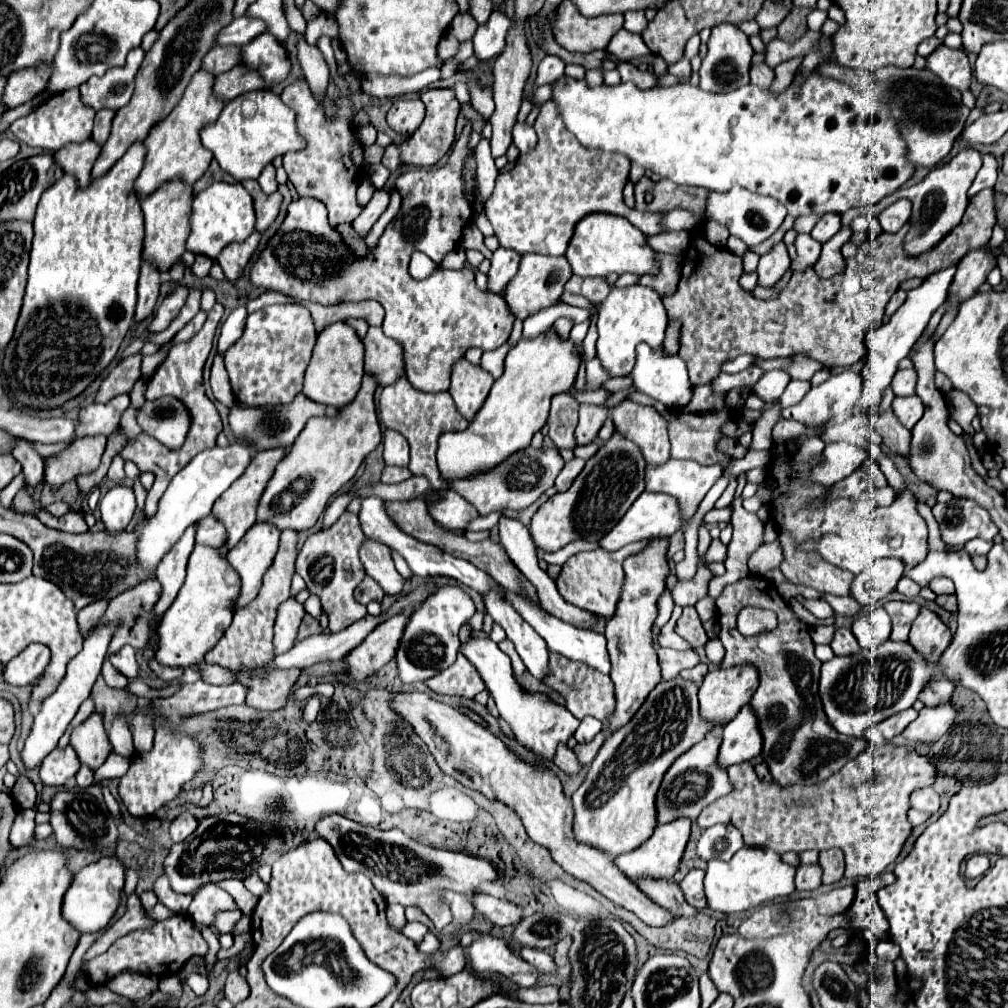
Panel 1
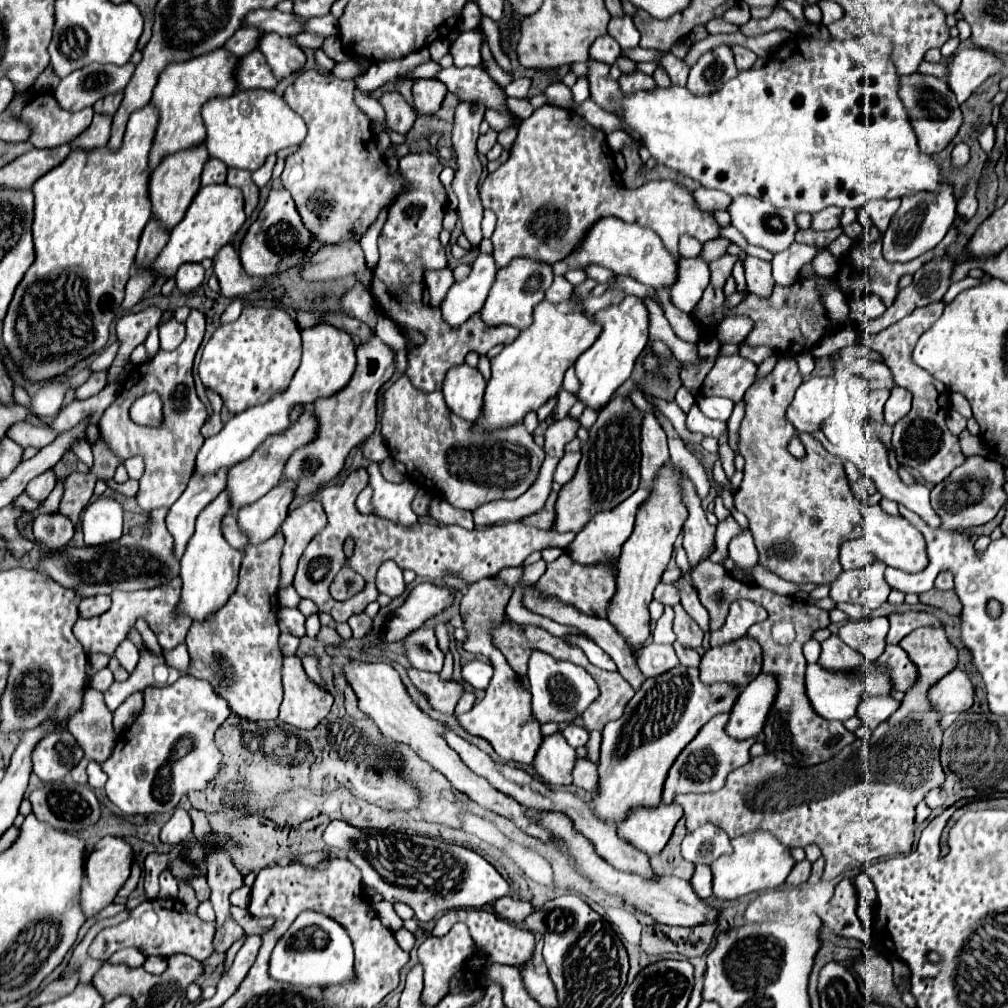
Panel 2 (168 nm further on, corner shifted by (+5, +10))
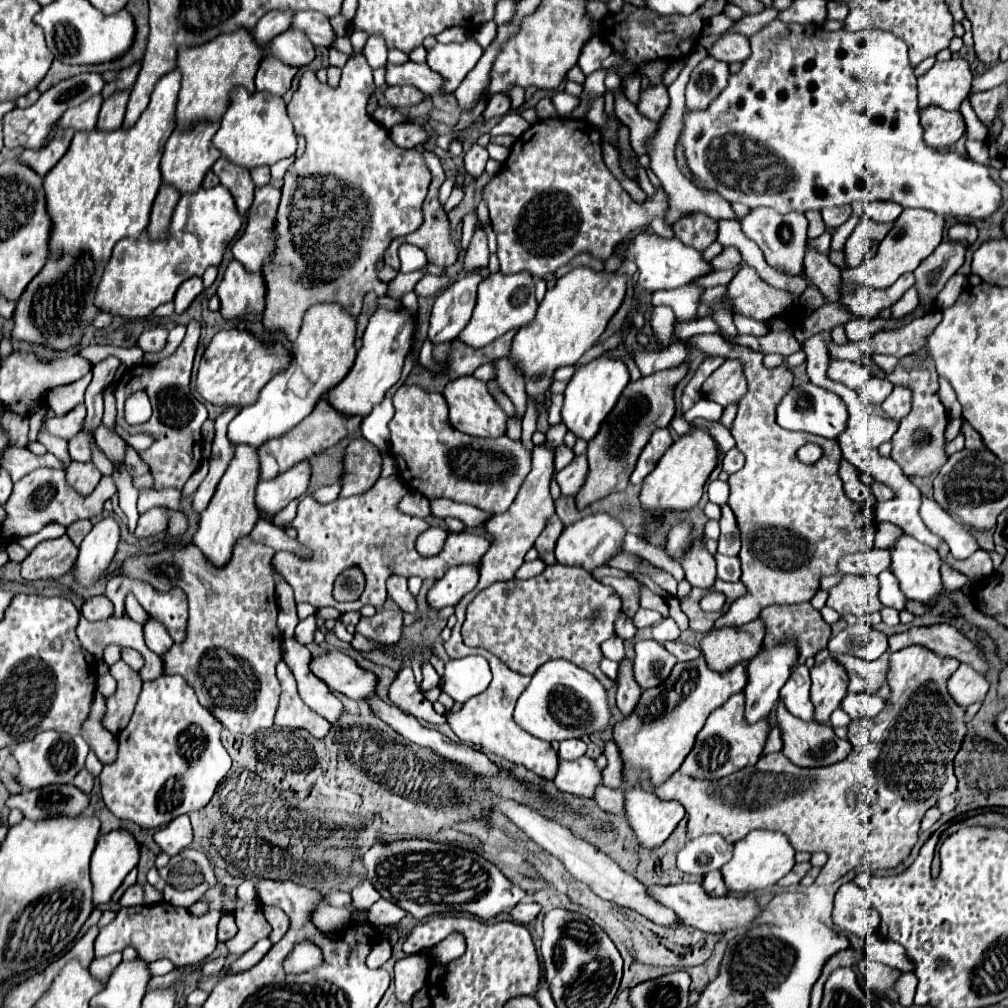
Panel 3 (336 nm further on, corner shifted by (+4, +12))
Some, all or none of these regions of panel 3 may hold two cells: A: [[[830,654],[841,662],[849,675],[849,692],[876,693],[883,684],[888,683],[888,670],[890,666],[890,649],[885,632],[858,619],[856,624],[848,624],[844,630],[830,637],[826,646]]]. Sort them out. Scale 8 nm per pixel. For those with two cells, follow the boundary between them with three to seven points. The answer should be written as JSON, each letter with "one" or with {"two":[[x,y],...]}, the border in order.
{"A":{"two":[[887,648],[880,656],[871,661],[853,654],[836,653],[834,655]]}}

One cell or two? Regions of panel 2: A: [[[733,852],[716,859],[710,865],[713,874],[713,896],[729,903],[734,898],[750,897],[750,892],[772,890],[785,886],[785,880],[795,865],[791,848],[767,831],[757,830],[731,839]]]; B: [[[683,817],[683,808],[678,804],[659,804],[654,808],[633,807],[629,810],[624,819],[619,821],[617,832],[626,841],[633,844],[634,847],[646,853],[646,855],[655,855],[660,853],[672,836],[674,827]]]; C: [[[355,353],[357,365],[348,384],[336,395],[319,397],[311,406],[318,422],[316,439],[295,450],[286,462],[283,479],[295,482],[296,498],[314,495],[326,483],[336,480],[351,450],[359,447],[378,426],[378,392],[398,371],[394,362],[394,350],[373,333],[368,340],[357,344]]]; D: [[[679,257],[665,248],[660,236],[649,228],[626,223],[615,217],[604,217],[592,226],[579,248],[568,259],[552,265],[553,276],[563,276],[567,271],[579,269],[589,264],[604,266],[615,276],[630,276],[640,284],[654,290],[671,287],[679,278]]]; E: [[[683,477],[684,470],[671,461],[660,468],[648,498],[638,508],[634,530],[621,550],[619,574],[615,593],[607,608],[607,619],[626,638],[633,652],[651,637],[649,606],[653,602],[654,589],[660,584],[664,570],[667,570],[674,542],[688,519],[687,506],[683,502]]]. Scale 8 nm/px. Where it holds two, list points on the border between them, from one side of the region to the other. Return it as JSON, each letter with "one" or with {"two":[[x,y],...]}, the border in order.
{"A":"one","B":"one","C":"one","D":"one","E":"one"}

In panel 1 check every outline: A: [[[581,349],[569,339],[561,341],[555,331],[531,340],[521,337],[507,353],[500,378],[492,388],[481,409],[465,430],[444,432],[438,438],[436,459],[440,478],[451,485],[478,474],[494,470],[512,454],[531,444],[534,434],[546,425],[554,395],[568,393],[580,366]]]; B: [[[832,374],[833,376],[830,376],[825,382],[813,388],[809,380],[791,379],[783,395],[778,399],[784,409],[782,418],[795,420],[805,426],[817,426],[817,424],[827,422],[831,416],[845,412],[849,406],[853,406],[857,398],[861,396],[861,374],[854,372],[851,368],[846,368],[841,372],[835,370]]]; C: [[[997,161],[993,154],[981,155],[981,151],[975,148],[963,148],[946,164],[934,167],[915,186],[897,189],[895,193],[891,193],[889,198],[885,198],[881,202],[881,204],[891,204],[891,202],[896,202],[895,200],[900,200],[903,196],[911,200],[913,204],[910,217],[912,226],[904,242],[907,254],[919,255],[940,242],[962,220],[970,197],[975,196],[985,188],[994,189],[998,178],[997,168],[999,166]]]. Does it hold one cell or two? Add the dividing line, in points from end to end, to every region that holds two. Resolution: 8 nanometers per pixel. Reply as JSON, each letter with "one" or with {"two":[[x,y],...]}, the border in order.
{"A":"one","B":{"two":[[811,387],[799,402],[791,404],[784,409]]},"C":{"two":[[982,155],[981,166],[967,190],[969,197]]}}

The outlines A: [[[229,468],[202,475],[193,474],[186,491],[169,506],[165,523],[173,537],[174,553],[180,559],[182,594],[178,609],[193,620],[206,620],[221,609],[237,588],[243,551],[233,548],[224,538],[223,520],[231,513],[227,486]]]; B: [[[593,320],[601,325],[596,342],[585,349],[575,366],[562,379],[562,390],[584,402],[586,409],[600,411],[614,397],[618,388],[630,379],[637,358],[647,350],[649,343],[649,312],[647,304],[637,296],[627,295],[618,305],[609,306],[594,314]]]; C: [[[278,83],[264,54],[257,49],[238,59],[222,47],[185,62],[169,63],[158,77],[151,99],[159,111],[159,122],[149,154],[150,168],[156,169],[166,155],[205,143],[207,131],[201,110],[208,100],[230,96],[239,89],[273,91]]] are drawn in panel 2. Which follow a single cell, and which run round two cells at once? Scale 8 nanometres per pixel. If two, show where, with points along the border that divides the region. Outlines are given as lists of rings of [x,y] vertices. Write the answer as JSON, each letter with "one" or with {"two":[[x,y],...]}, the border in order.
{"A":{"two":[[225,489],[195,519],[193,533],[185,544],[181,559]]},"B":{"two":[[574,366],[575,377],[579,387],[573,394]]},"C":{"two":[[239,59],[234,73],[236,85],[239,88]]}}

